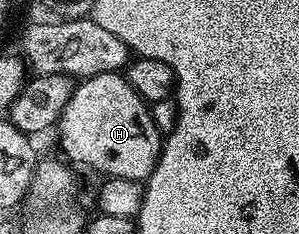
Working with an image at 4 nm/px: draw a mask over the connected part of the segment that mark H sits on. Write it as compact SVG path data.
M122 72L85 77L75 87L72 98L68 98L68 106L64 106L56 125L57 132L61 155L71 165L95 168L106 178L115 176L139 182L145 182L157 166L164 139L152 122L150 105L132 90Z

